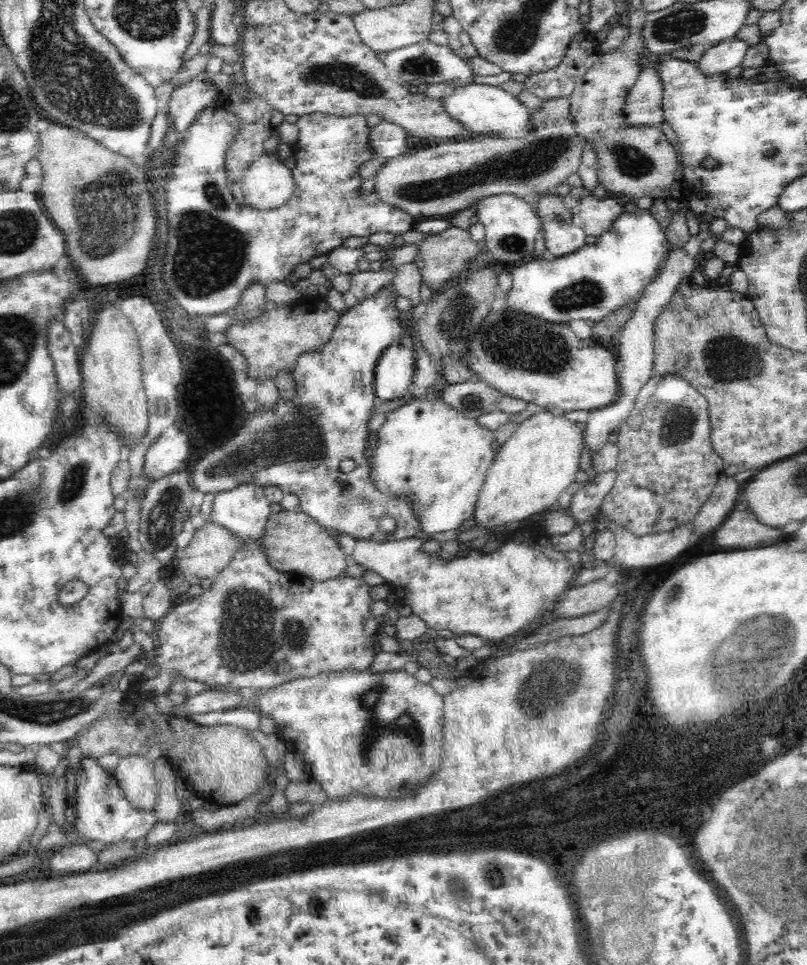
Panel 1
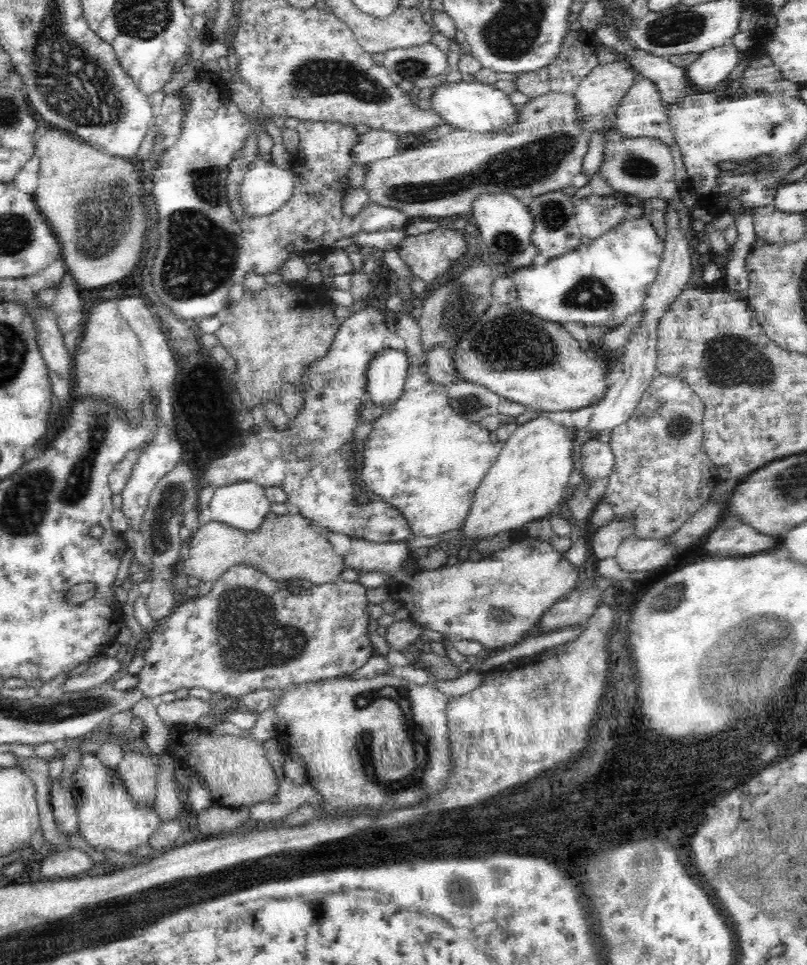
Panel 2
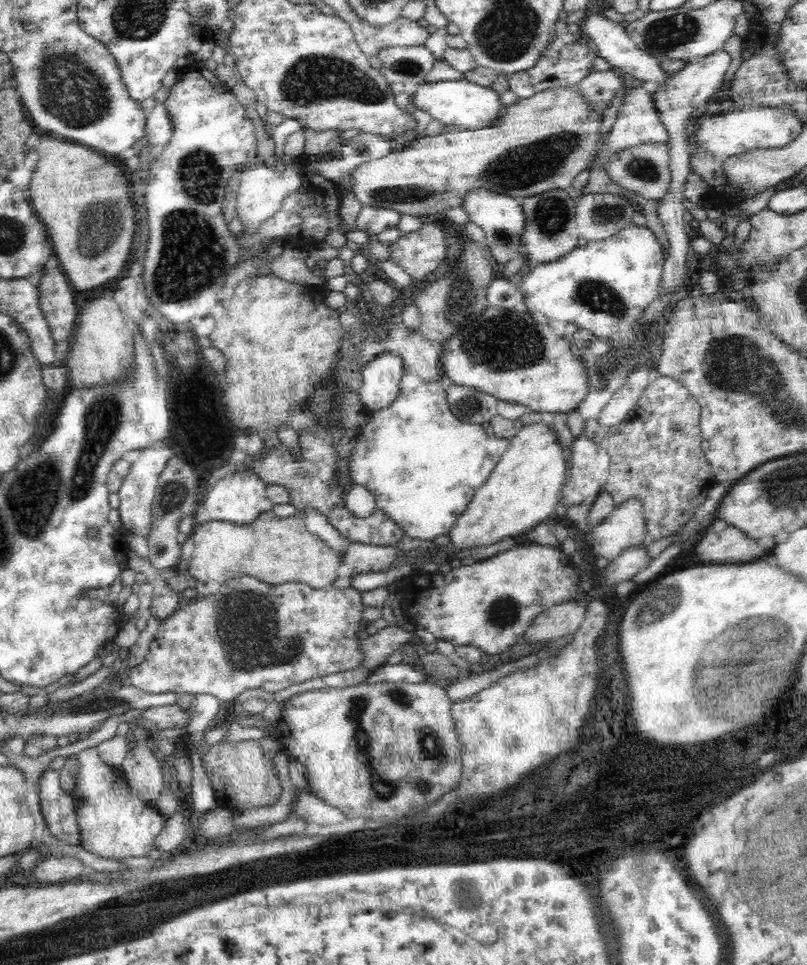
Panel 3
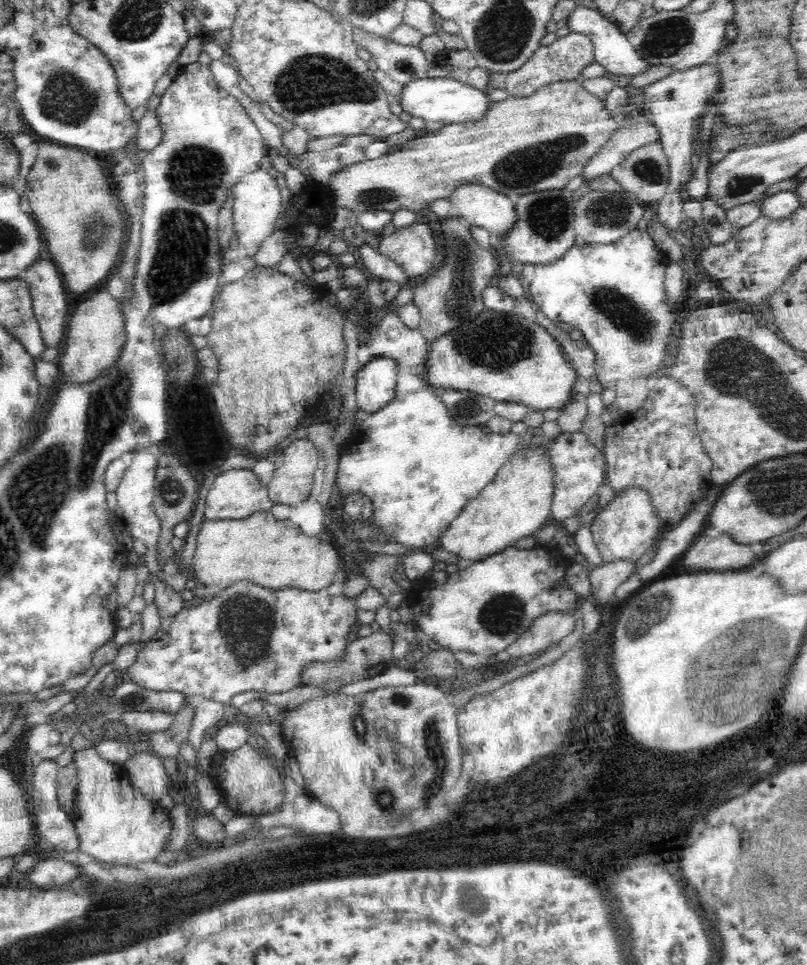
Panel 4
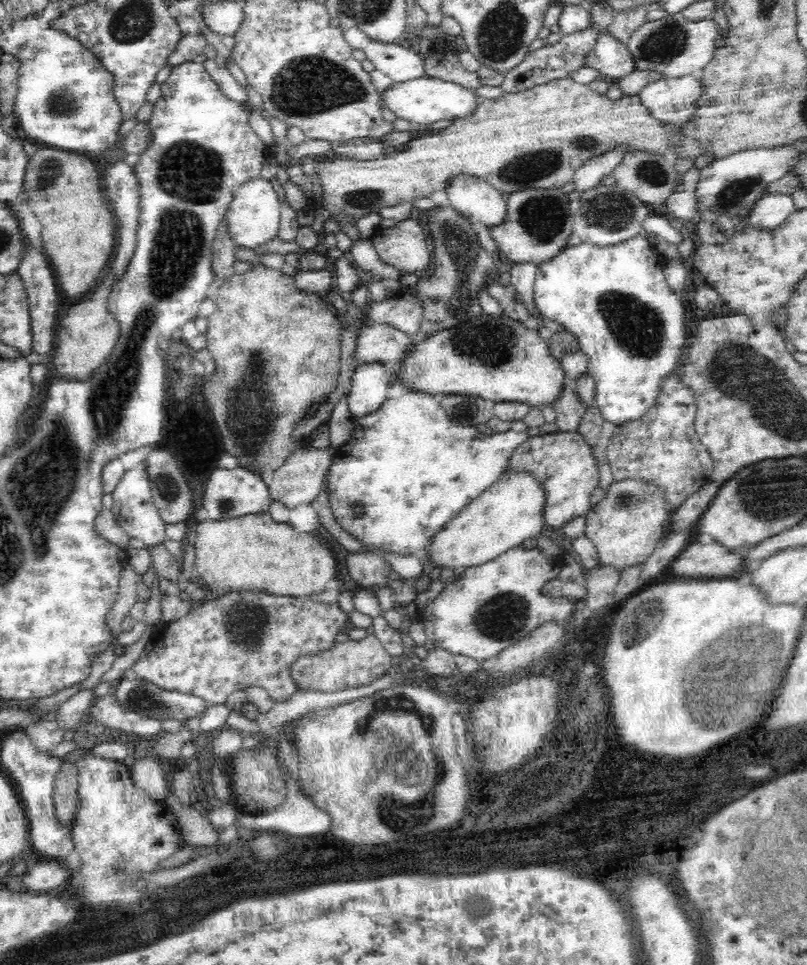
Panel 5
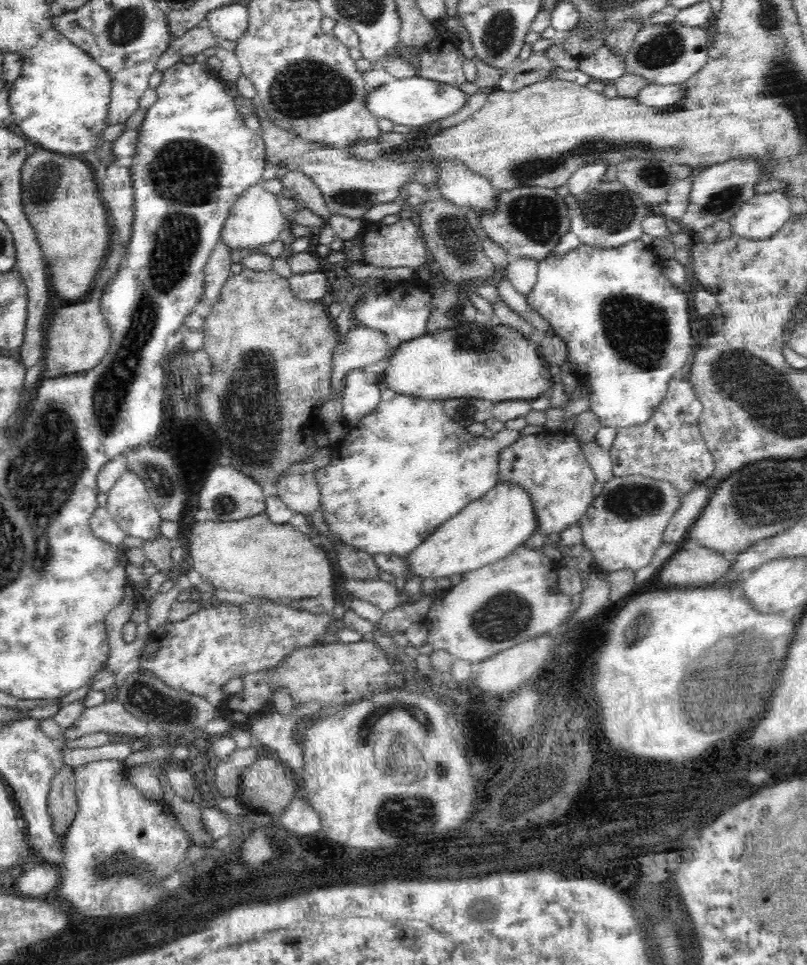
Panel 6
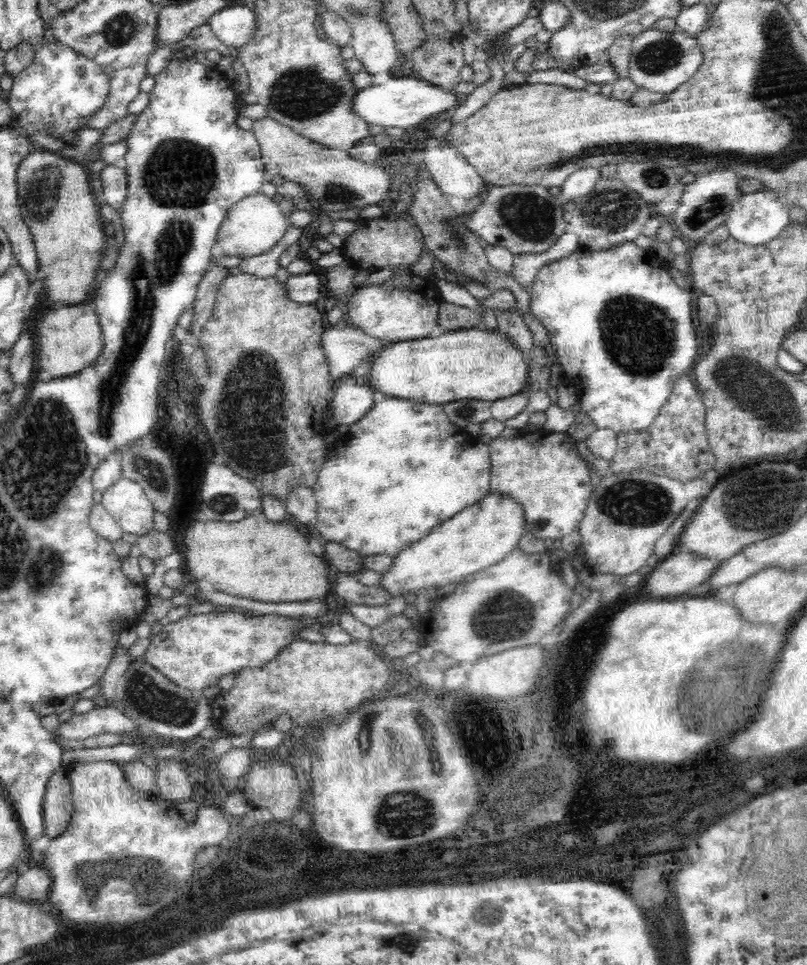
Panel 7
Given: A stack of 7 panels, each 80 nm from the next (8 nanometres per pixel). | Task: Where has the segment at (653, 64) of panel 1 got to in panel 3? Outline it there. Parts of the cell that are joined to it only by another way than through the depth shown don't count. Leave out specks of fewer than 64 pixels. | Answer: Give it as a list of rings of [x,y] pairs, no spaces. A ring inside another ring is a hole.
[[[644,87],[628,89],[625,91],[622,108],[618,110],[618,118],[616,118],[616,122],[605,140],[605,145],[595,156],[595,163],[591,166],[591,170],[596,170],[596,168],[604,169],[604,166],[608,166],[608,162],[612,162],[612,156],[616,154],[617,151],[626,150],[626,148],[630,146],[650,142],[665,143],[667,145],[667,141],[667,132],[652,102],[652,93],[646,91]]]

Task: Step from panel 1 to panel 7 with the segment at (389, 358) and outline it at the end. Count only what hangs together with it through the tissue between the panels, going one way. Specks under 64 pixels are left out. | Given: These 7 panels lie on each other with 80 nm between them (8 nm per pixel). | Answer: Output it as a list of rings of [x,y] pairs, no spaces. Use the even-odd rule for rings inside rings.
[[[346,376],[334,383],[334,396],[329,402],[334,428],[347,429],[372,408],[374,387],[368,386],[364,379]]]

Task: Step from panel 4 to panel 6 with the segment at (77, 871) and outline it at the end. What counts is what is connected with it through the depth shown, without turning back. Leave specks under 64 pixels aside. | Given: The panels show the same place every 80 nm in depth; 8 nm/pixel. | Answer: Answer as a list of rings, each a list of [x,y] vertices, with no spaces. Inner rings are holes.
[[[35,864],[34,868],[24,871],[16,878],[16,886],[19,895],[30,898],[44,897],[59,885],[60,873],[56,864]]]

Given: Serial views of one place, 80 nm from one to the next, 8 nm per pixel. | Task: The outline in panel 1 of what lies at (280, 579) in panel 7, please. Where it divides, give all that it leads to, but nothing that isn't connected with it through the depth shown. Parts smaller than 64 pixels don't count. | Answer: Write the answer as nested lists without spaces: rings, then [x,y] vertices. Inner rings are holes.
[[[283,510],[276,514],[271,514],[268,518],[268,522],[265,527],[264,534],[262,536],[263,553],[267,554],[270,560],[271,566],[274,566],[278,572],[282,574],[304,574],[308,578],[328,580],[332,578],[338,578],[346,573],[346,560],[348,555],[344,553],[337,545],[332,532],[327,528],[322,527],[316,523],[316,520],[310,518],[307,514],[296,513],[294,511]],[[207,521],[196,530],[189,545],[178,555],[178,574],[183,577],[215,579],[240,550],[242,540],[228,530]]]

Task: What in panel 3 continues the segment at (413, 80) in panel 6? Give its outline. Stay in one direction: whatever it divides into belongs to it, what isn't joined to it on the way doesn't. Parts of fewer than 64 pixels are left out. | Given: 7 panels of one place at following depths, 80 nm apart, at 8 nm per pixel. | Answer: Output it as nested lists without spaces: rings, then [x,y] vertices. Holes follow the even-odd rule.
[[[466,79],[420,83],[410,102],[416,108],[428,112],[432,118],[442,124],[454,125],[464,130],[489,127],[491,122],[503,113],[504,108],[503,103],[500,102],[499,93],[492,90],[491,86],[478,86]]]

